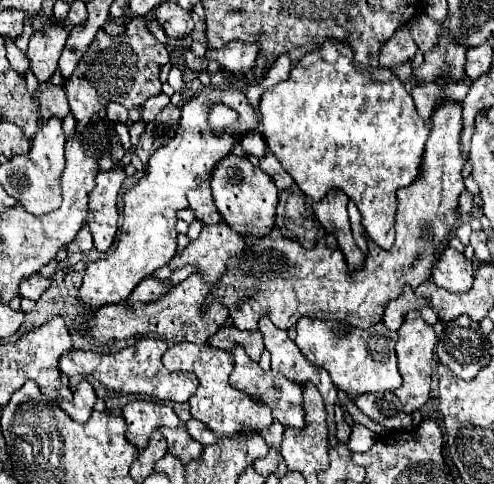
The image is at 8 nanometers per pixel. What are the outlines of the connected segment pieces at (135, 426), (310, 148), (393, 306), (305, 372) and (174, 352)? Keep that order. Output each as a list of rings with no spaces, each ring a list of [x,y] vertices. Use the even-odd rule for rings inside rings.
[[[148,400],[130,402],[124,408],[124,420],[128,424],[126,440],[134,444],[138,450],[144,450],[148,446],[148,440],[154,430],[162,426],[168,426],[168,428],[180,426],[180,420],[170,406],[148,402]]]
[[[327,40],[296,63],[288,80],[278,82],[262,94],[260,114],[260,132],[268,150],[278,158],[282,168],[290,172],[298,188],[314,202],[324,198],[328,190],[342,190],[360,210],[364,236],[382,250],[390,250],[394,244],[396,190],[418,180],[426,138],[430,134],[430,126],[418,116],[412,96],[404,90],[402,82],[398,78],[390,82],[370,80],[354,66],[350,48],[340,48],[340,44]]]
[[[406,286],[404,290],[405,289],[406,292],[403,291],[400,296],[388,304],[388,308],[386,308],[384,316],[382,316],[382,322],[384,322],[390,330],[398,330],[400,324],[404,322],[404,316],[406,316],[410,310],[419,310],[424,308],[424,306],[430,306],[428,300],[424,300],[423,297],[415,294],[410,287]]]
[[[268,318],[260,320],[260,332],[264,336],[264,346],[268,348],[272,356],[272,370],[284,374],[290,382],[296,382],[300,386],[312,382],[326,404],[328,412],[328,428],[330,428],[330,444],[336,444],[336,424],[334,424],[334,404],[336,404],[336,388],[328,376],[328,372],[320,372],[320,368],[312,368],[308,360],[302,360],[300,350],[296,344],[288,338],[288,334],[280,328],[276,328]]]
[[[184,342],[184,344],[170,346],[166,350],[162,362],[164,362],[166,370],[170,370],[170,372],[192,372],[192,374],[196,374],[200,386],[198,386],[196,394],[188,400],[190,414],[192,414],[192,418],[206,424],[216,436],[234,438],[234,436],[244,434],[246,430],[260,432],[262,428],[268,428],[272,424],[272,412],[268,412],[268,408],[264,408],[264,404],[256,404],[256,400],[248,400],[248,396],[244,396],[242,392],[236,392],[228,384],[228,376],[234,368],[232,354],[218,350],[218,348],[212,348],[208,344],[198,346],[198,344]]]

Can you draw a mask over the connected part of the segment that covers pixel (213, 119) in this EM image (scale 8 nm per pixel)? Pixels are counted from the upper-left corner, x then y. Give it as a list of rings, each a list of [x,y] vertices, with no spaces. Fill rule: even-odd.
[[[214,104],[212,110],[210,110],[210,116],[208,116],[208,120],[210,120],[210,124],[212,124],[214,128],[224,128],[224,126],[236,122],[236,118],[238,118],[238,114],[232,112],[232,110],[230,110],[228,106],[224,106],[224,104]]]

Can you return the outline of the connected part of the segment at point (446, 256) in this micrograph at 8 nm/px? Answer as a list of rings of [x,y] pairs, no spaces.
[[[444,246],[432,268],[432,282],[450,292],[468,292],[472,288],[472,262],[462,252]]]

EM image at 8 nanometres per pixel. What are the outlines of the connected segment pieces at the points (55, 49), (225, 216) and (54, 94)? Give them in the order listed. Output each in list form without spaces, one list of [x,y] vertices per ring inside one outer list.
[[[56,24],[46,32],[34,32],[30,36],[26,54],[38,82],[48,82],[50,76],[56,72],[56,64],[66,44],[66,38],[68,38],[68,32],[62,24]]]
[[[232,154],[228,156],[228,160],[220,162],[220,168],[216,168],[216,176],[212,176],[210,180],[210,186],[214,204],[222,220],[240,236],[262,238],[272,232],[278,204],[278,190],[260,168],[254,168],[248,160],[242,160]]]
[[[40,84],[38,92],[38,104],[40,104],[40,116],[42,120],[50,120],[50,118],[58,118],[64,120],[70,112],[68,108],[68,100],[64,96],[64,90],[60,86],[52,86],[52,84]]]

